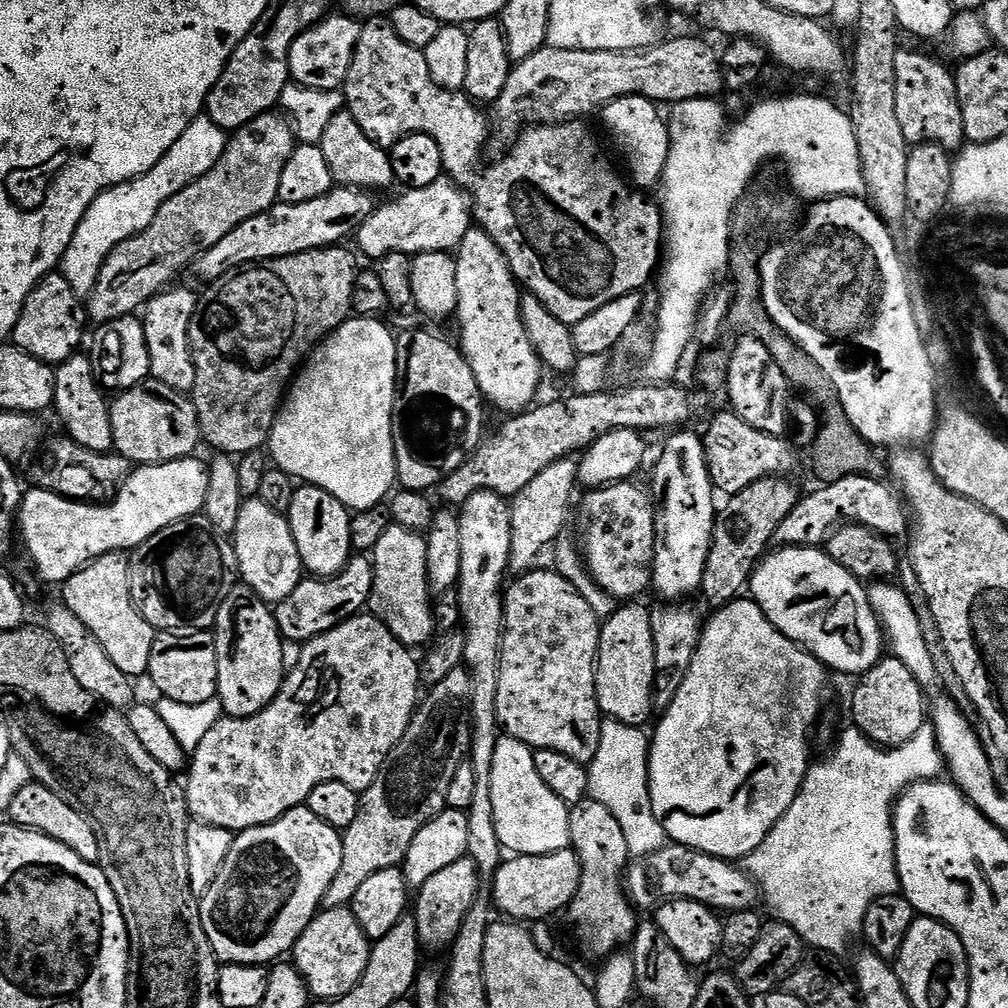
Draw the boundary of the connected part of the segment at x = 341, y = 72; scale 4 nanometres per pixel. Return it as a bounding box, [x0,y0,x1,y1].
[288,14,361,92]

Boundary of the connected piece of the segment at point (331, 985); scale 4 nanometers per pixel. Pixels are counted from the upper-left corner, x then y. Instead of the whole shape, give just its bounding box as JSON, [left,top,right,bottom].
[294,906,372,1002]

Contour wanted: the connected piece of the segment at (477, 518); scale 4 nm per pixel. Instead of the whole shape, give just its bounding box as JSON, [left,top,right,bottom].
[458,492,512,877]

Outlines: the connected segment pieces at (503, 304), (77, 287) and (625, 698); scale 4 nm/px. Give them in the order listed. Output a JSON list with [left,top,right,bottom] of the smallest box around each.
[[454,226,542,414],[58,114,229,298],[596,602,656,726]]

